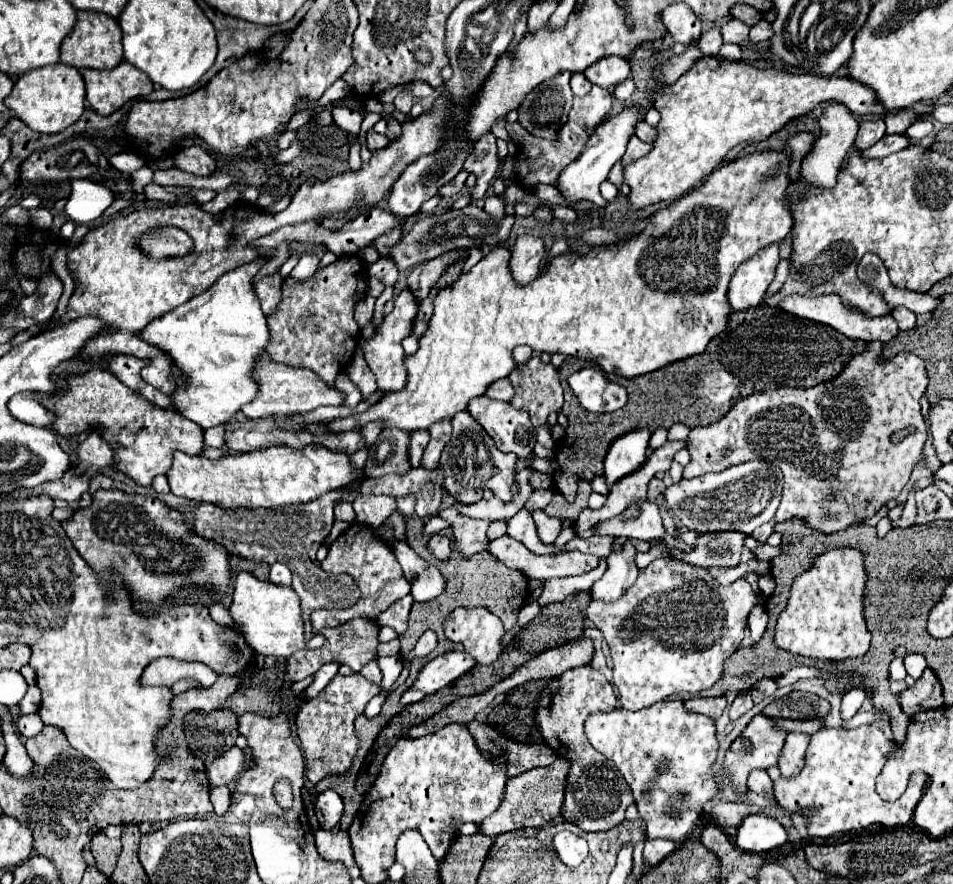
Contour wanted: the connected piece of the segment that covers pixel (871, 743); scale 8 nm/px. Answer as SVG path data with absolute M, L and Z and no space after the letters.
M861 725L857 729L823 729L811 735L805 765L793 777L779 777L773 785L777 803L789 811L809 811L807 833L811 837L829 837L851 829L865 829L869 825L886 828L902 827L912 821L915 805L919 803L927 775L915 771L909 777L907 791L895 801L883 801L875 791L875 779L883 771L893 739L889 739L877 725Z

